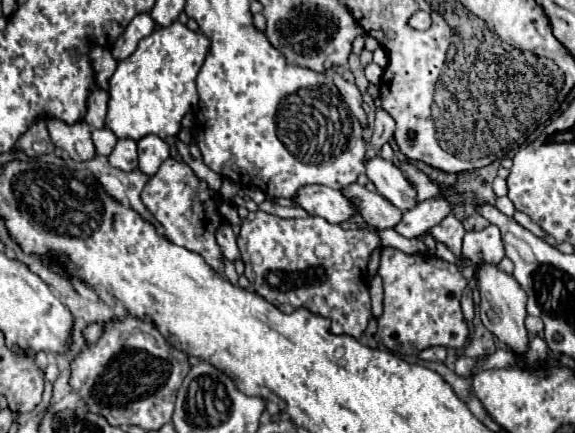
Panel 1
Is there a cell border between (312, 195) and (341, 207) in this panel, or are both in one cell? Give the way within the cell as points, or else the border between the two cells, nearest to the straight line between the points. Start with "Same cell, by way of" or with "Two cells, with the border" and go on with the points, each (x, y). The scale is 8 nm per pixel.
Same cell, by way of (336, 209)

